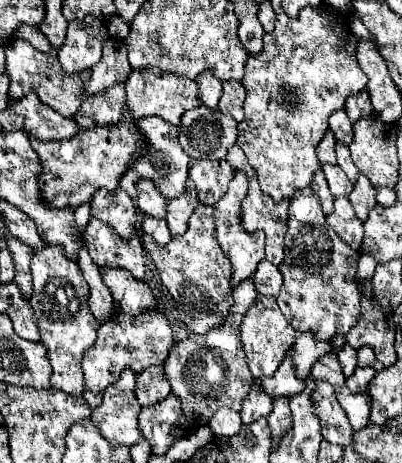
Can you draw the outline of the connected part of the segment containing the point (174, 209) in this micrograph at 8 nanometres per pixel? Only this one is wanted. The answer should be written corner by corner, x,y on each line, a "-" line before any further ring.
188,180
188,186
186,186
186,192
174,200
168,200
166,204
166,222
168,222
168,228
170,228
170,234
172,236
178,236
178,234
184,234
188,230
188,220
196,208
196,190
194,190
194,184

